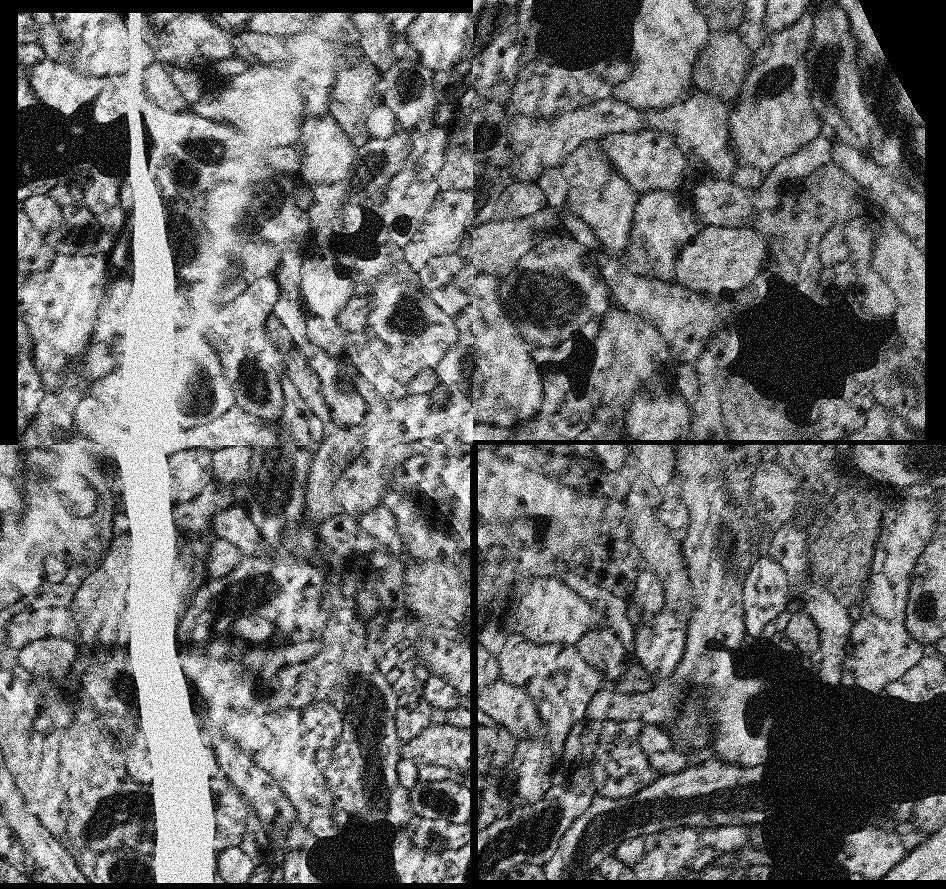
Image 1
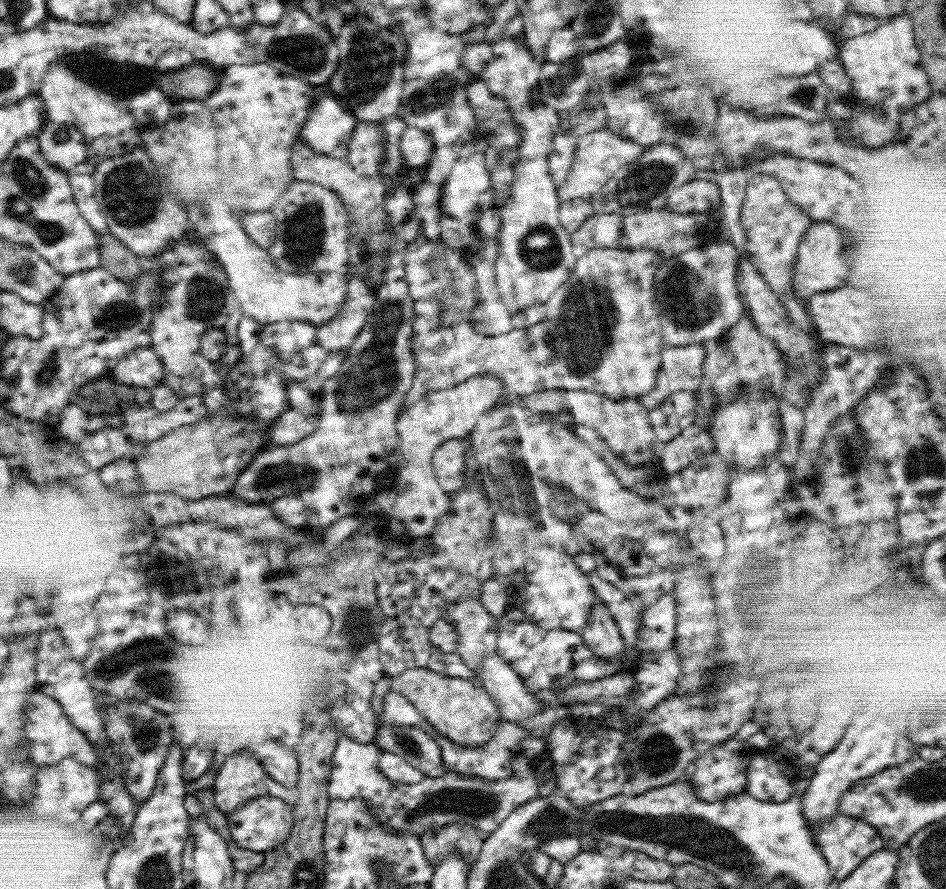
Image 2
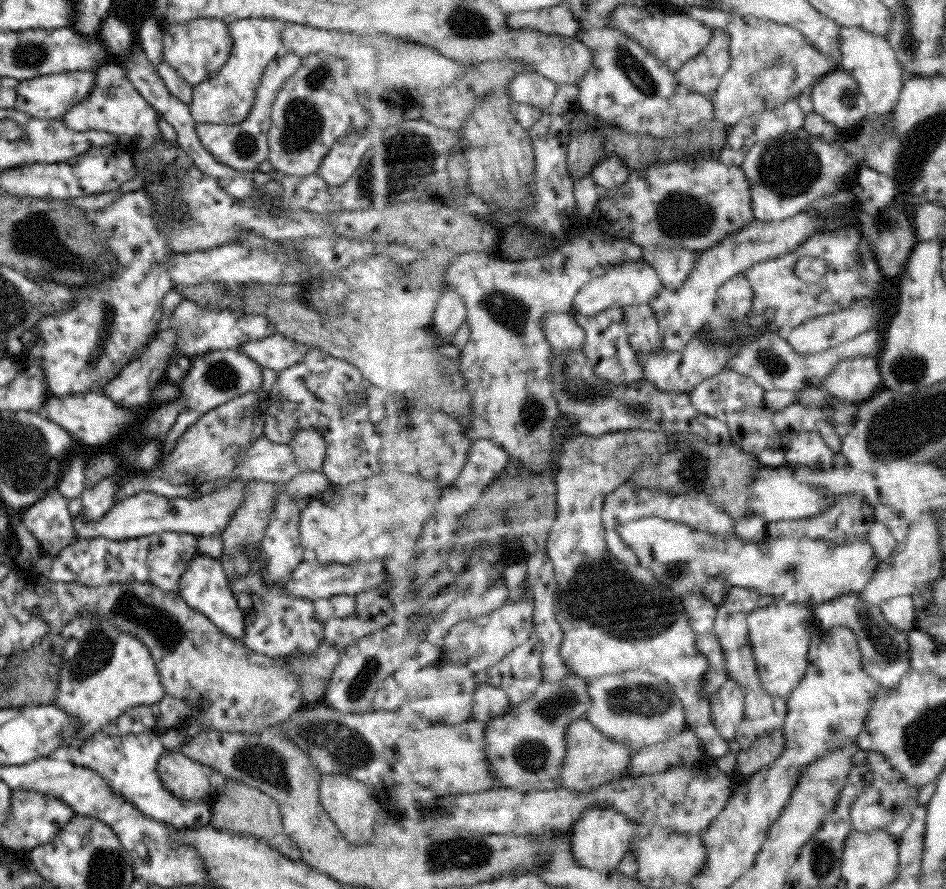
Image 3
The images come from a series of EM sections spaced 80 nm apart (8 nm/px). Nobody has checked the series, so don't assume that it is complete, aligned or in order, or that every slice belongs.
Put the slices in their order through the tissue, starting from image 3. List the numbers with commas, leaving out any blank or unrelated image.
3, 2, 1

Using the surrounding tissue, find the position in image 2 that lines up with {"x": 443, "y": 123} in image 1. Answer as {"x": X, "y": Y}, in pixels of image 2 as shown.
{"x": 619, "y": 71}

